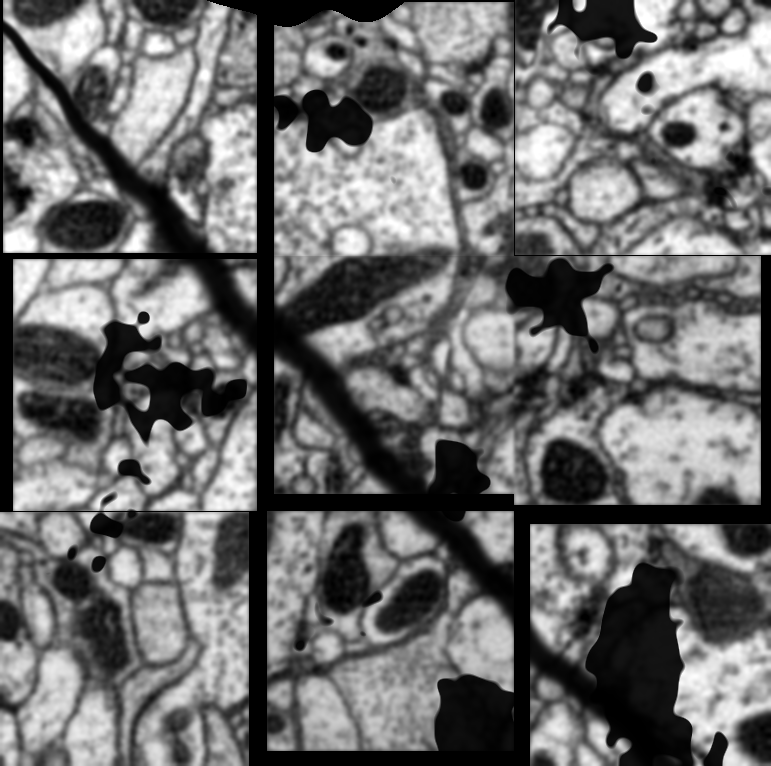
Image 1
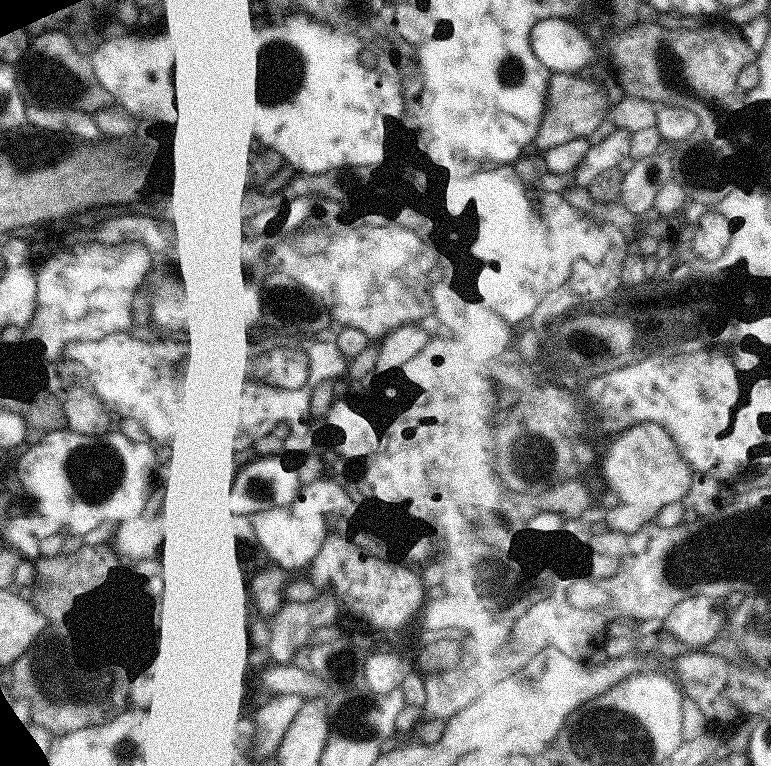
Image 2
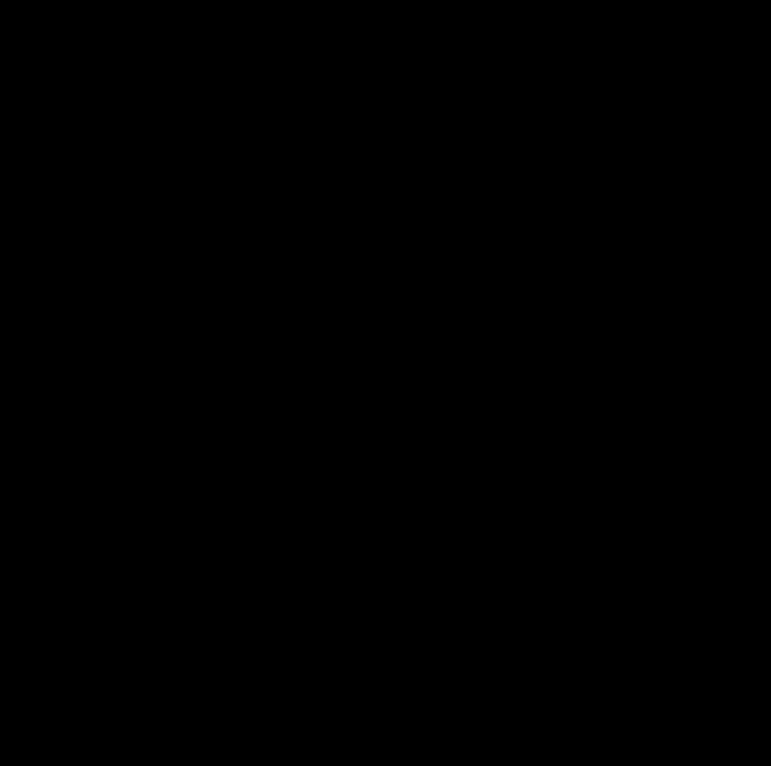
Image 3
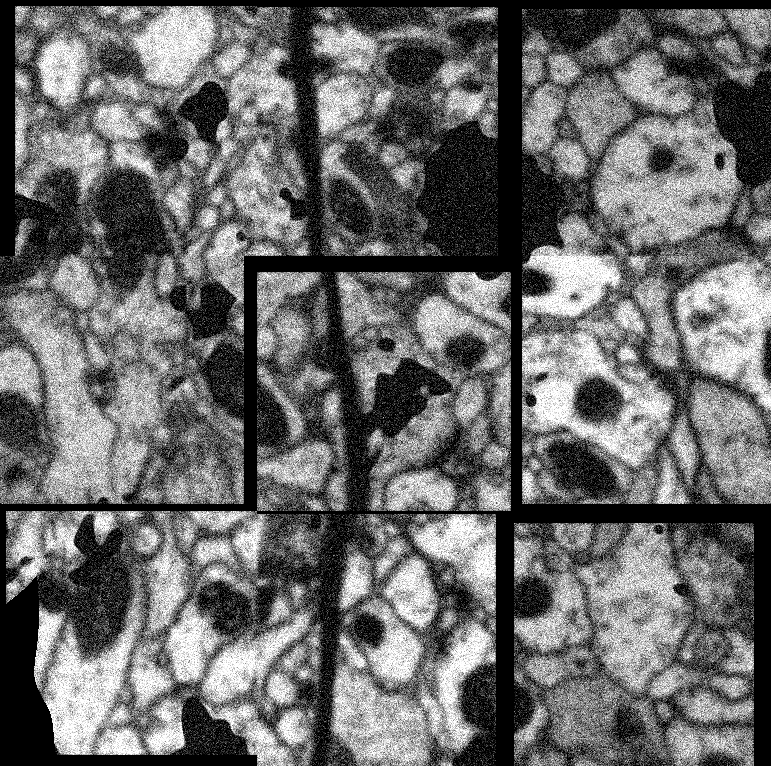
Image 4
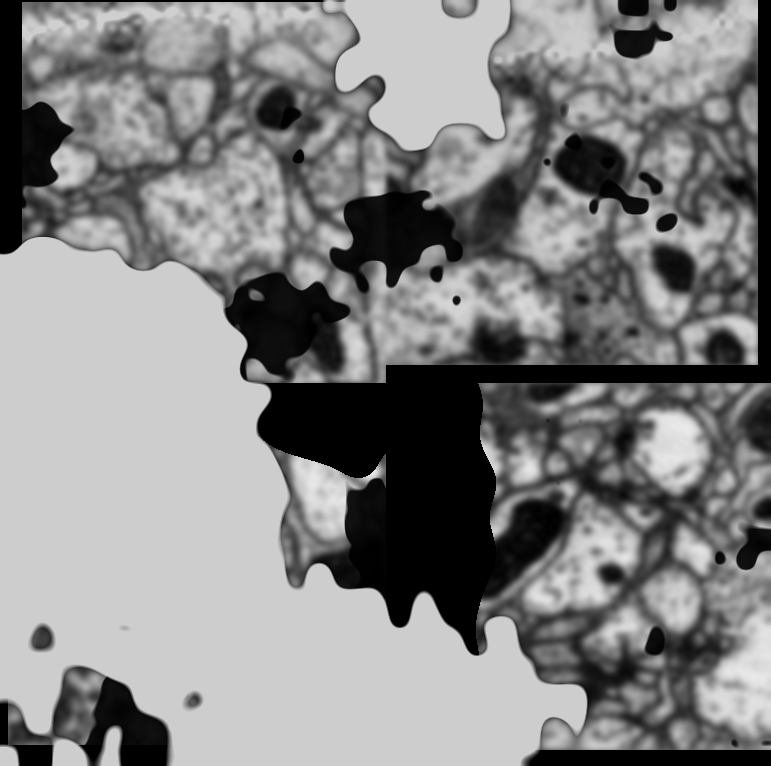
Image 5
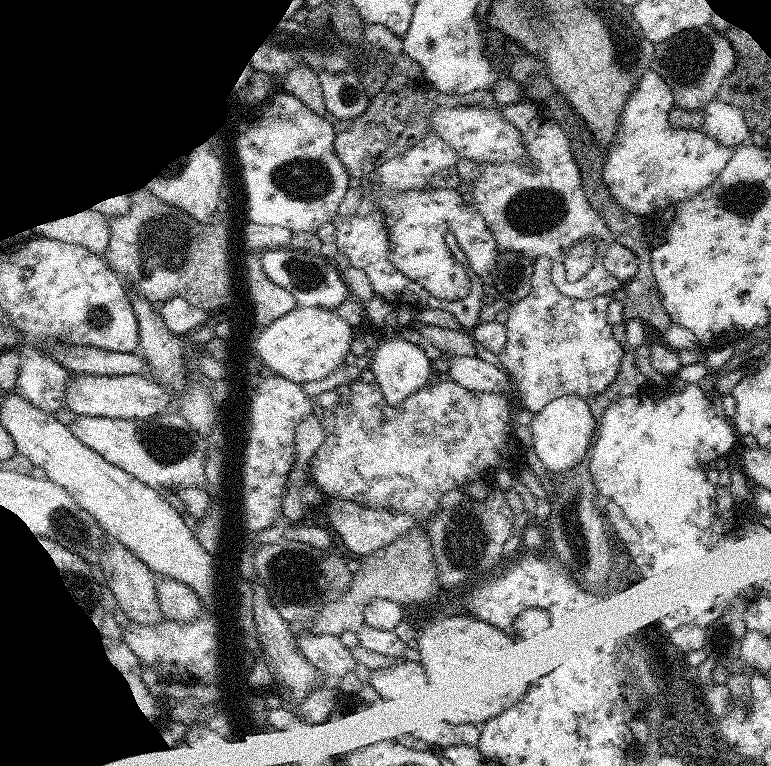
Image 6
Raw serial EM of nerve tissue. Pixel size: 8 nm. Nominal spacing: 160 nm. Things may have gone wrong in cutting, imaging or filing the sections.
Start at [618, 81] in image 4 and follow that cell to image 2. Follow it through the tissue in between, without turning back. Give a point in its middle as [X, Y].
[558, 46]

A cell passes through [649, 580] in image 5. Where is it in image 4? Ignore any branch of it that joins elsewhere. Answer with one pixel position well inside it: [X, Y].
[595, 108]

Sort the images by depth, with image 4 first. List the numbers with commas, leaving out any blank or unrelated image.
4, 2, 6, 5, 1

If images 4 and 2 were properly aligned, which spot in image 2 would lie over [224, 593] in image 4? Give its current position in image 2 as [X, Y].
[373, 704]

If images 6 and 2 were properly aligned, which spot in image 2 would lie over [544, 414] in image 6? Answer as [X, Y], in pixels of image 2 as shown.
[445, 318]

